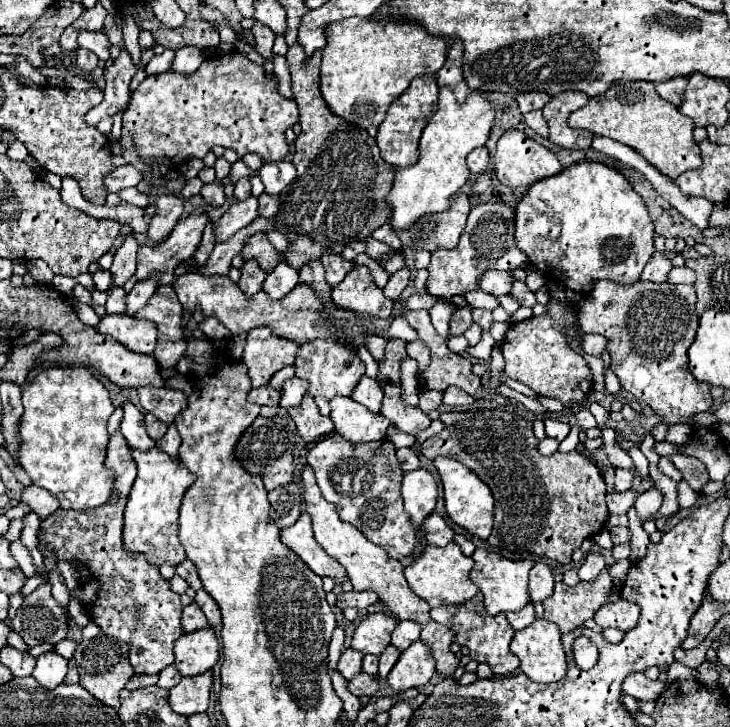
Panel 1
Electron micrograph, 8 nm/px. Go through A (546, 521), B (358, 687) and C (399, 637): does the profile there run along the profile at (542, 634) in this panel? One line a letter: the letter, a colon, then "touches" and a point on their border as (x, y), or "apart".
A: apart
B: apart
C: apart

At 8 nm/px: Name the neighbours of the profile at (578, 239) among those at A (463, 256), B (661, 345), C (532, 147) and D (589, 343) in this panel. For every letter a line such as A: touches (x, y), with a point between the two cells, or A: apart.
A: touches (514, 238)
B: touches (611, 281)
C: touches (546, 176)
D: apart

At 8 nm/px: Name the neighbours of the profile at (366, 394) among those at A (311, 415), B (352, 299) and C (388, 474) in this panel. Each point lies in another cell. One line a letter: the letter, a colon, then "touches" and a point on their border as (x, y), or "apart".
A: apart
B: apart
C: apart

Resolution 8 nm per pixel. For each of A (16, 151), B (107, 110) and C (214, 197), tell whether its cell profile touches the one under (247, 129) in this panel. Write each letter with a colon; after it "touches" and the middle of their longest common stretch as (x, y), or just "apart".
A: apart
B: touches (128, 103)
C: apart

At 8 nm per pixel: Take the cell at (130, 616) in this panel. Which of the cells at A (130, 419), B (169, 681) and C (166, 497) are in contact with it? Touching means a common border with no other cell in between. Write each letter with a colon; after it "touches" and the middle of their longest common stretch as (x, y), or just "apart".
A: touches (125, 439)
B: touches (164, 667)
C: touches (123, 516)

